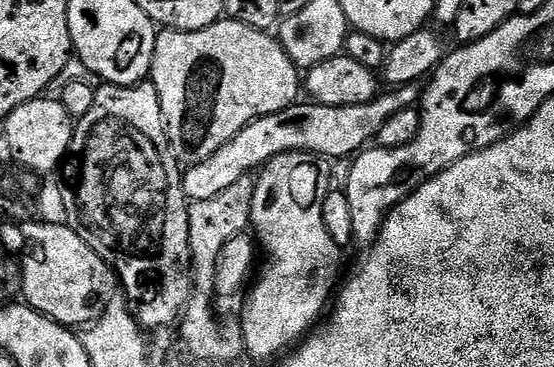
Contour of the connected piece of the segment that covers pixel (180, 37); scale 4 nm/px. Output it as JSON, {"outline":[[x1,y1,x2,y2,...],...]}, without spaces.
{"outline":[[227,20,215,22,201,30,161,29,157,33,156,47,152,53,150,81,152,87,158,92,158,100,160,101,162,117,164,118,164,130,168,134,168,149,171,150,172,157,176,159,177,163,184,168,206,160,206,156,214,156,214,152,218,152,218,148,222,148,222,144,234,140,234,136,238,136,238,132,242,132,242,128,246,128,246,124,250,124,262,116,270,116,274,112,282,112,288,106,297,105,299,98,296,97,302,94,301,71,290,60,290,56,286,56,286,52,279,40,273,37,271,33,255,30,246,24,238,24,237,22,229,22]]}

